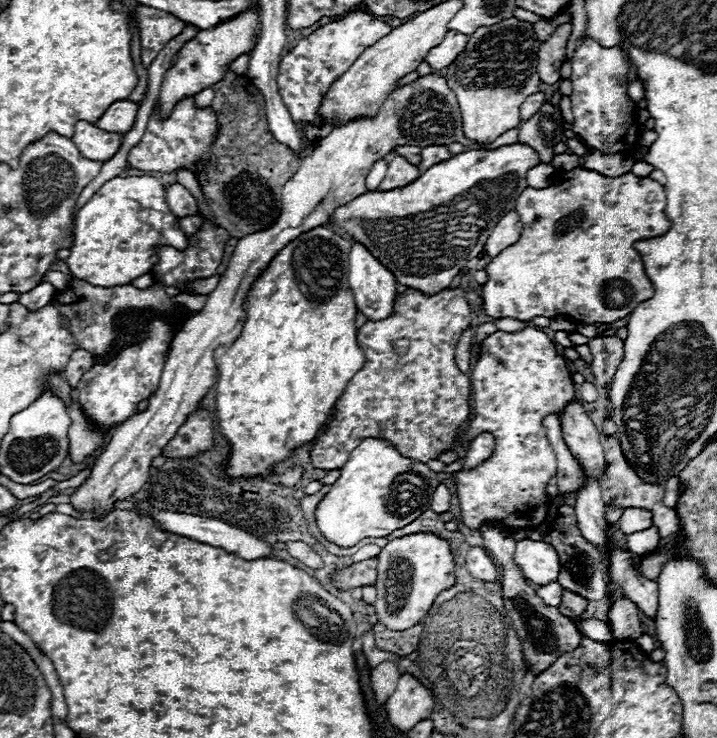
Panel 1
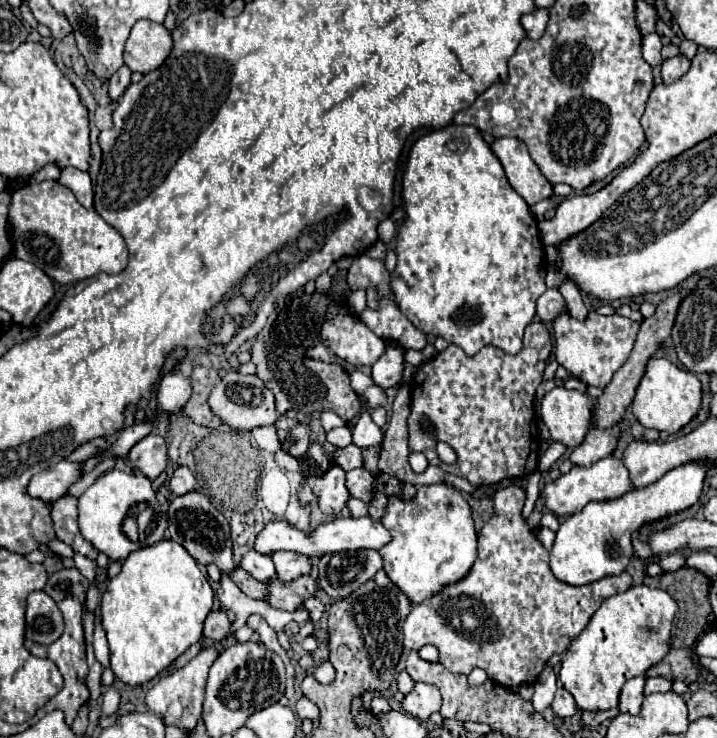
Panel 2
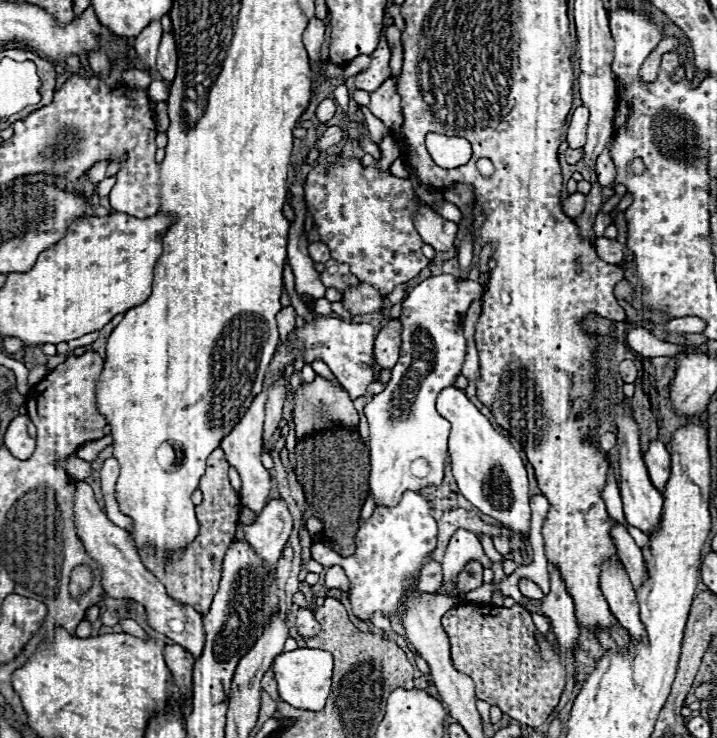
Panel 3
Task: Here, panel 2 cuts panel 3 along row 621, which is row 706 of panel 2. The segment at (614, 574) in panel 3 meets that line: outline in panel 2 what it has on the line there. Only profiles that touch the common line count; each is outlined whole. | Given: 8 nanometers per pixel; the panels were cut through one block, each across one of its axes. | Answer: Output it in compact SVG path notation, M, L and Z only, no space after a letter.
M638 676L638 678L632 678L624 684L622 692L620 692L620 712L622 714L632 714L636 716L640 712L640 706L642 706L642 700L644 700L644 676Z

